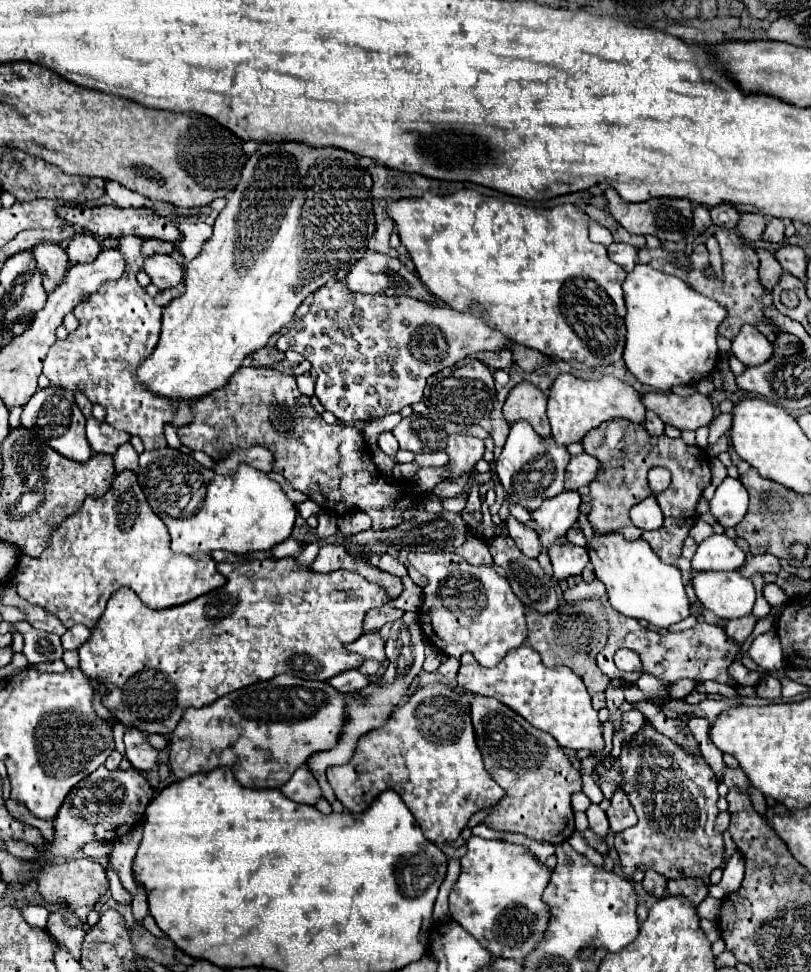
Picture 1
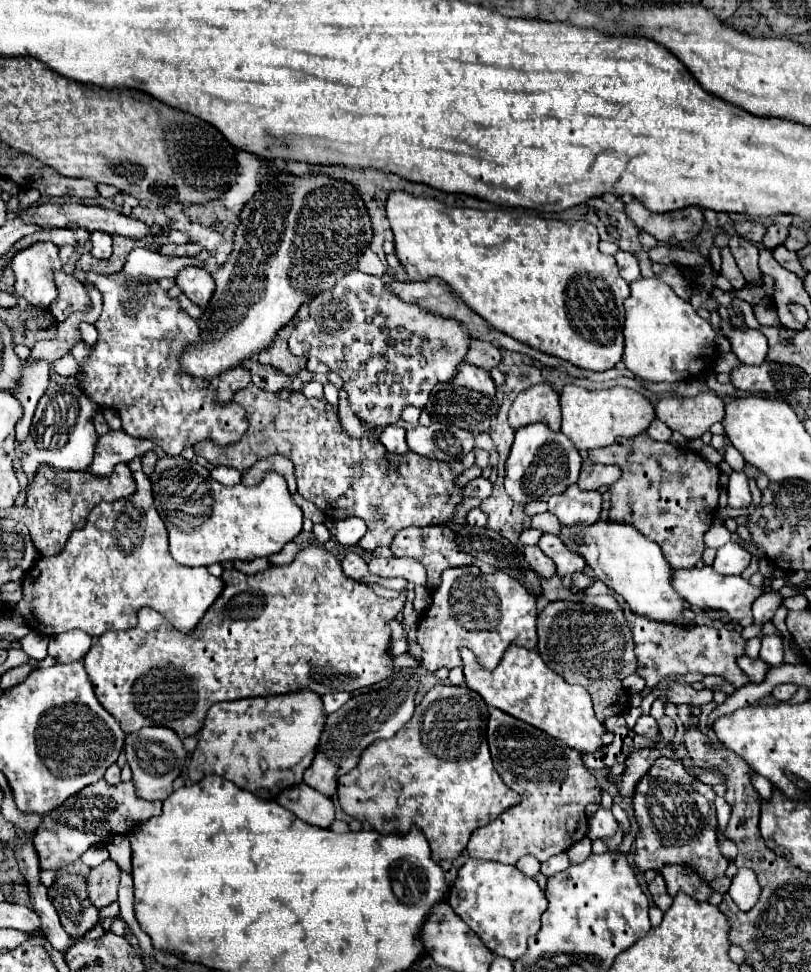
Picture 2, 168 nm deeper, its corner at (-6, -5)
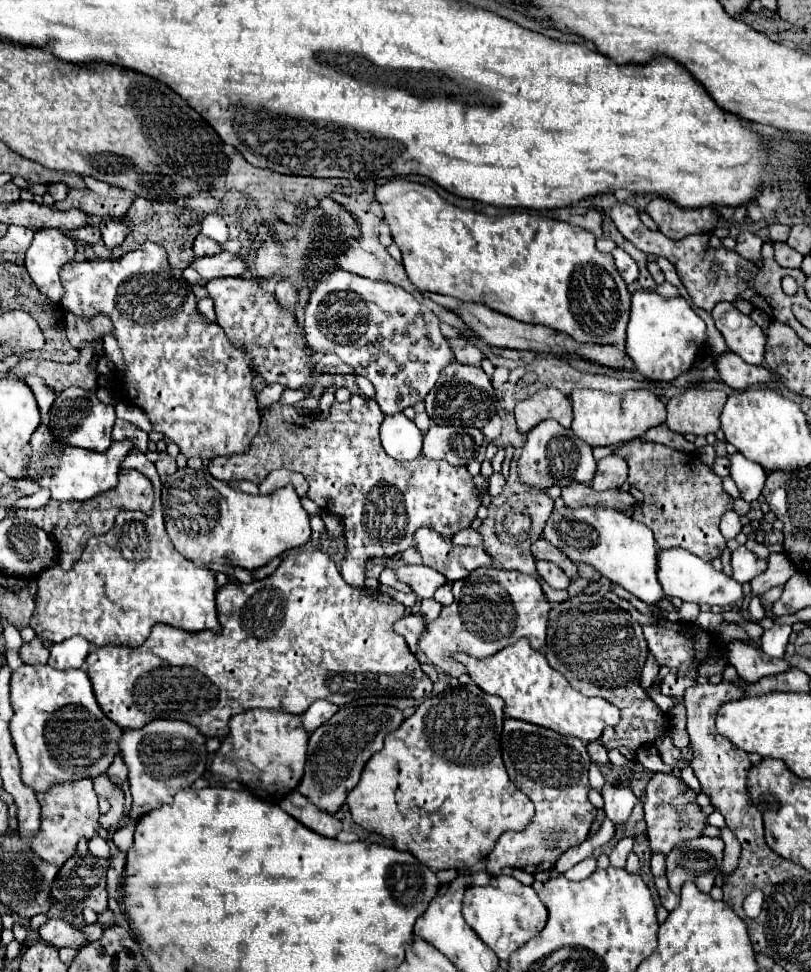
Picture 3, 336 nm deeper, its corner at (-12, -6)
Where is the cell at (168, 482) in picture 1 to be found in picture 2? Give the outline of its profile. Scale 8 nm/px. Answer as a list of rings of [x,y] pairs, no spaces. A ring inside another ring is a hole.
[[[181,455],[177,457],[161,457],[157,459],[155,471],[151,473],[151,483],[153,483],[153,499],[155,507],[161,515],[161,519],[167,525],[169,531],[169,551],[173,559],[181,565],[213,565],[213,563],[223,563],[223,561],[251,561],[257,557],[269,557],[275,555],[283,549],[285,543],[293,541],[303,525],[303,513],[301,509],[293,503],[285,479],[277,473],[265,473],[263,481],[255,487],[247,487],[243,483],[227,487],[209,477],[209,463],[195,455],[191,461],[183,459]],[[191,483],[197,483],[197,487],[191,491]]]

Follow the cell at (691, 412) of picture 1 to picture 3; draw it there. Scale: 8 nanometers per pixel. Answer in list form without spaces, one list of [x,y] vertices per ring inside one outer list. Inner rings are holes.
[[[687,388],[683,394],[673,396],[667,402],[667,426],[673,432],[679,434],[695,434],[695,436],[707,436],[707,434],[715,434],[719,430],[719,416],[723,412],[727,394],[723,390],[705,390],[705,388]]]

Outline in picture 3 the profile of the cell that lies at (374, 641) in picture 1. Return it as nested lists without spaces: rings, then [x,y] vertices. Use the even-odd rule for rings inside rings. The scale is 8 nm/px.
[[[409,614],[409,616],[403,616],[401,620],[395,622],[395,632],[401,634],[407,642],[407,646],[411,648],[411,652],[415,654],[417,652],[417,642],[419,642],[419,636],[423,634],[427,622],[423,620],[421,614]]]

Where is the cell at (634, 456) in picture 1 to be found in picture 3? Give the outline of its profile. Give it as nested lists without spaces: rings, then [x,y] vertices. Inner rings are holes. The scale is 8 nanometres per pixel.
[[[633,440],[633,442],[621,444],[617,448],[617,456],[625,458],[629,464],[629,484],[645,494],[643,506],[635,508],[633,518],[651,528],[659,548],[663,548],[663,550],[685,548],[691,554],[695,554],[707,562],[721,556],[721,552],[727,546],[727,540],[719,532],[719,520],[725,512],[733,510],[733,498],[723,490],[721,478],[711,470],[711,466],[703,464],[697,454],[683,454],[683,452],[671,450],[663,444],[651,444],[651,442],[643,442],[643,440]]]

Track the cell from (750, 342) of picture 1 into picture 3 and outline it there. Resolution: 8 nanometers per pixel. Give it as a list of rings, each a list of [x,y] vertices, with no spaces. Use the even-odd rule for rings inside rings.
[[[719,302],[711,312],[717,330],[723,334],[731,352],[749,364],[761,364],[765,352],[765,332],[729,302]]]

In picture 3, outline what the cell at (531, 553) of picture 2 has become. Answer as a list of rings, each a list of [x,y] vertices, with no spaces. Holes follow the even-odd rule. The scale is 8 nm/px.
[[[537,562],[537,572],[555,590],[565,590],[571,584],[571,578],[551,562]]]

